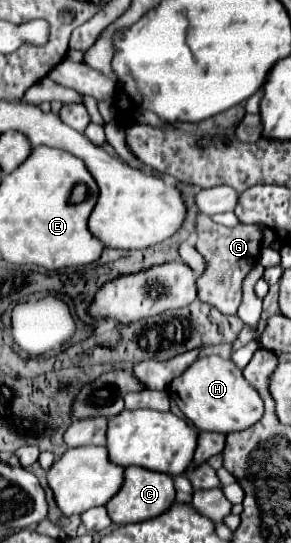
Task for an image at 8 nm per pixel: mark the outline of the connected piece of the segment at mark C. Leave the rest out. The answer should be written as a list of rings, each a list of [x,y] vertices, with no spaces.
[[[127,467],[125,485],[121,487],[121,493],[117,493],[117,497],[113,497],[113,501],[109,501],[109,505],[105,505],[105,509],[113,523],[125,525],[125,523],[139,523],[139,521],[157,517],[165,509],[169,509],[173,501],[175,501],[175,487],[173,487],[173,479],[169,475],[149,471],[143,467]]]

